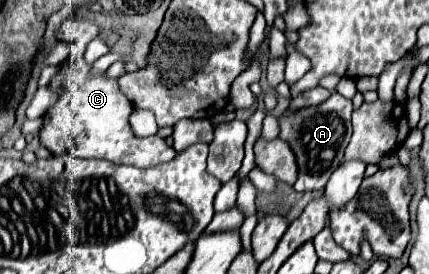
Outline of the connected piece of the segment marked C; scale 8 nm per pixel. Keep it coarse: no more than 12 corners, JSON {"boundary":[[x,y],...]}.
{"boundary":[[67,19],[61,91],[39,131],[53,155],[153,167],[177,157],[137,137],[115,79],[89,77],[83,51],[99,33]]}

